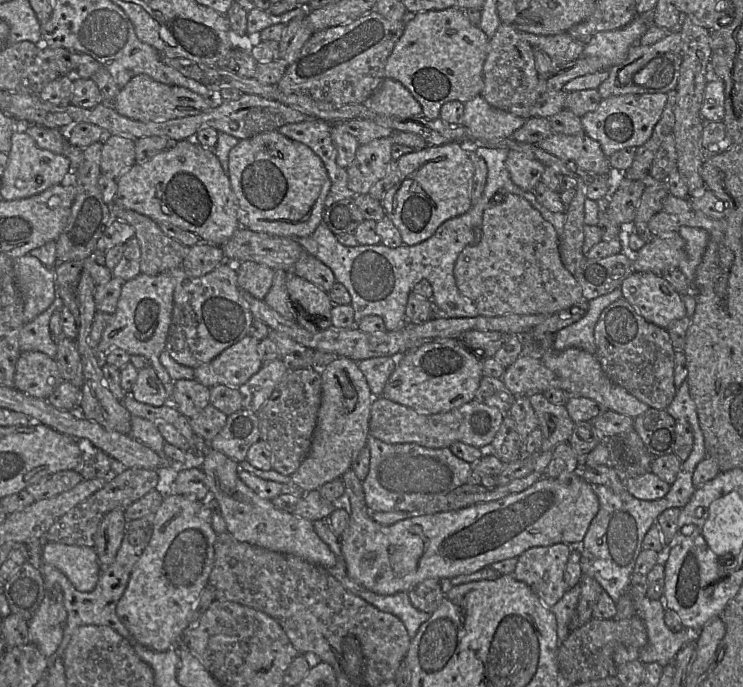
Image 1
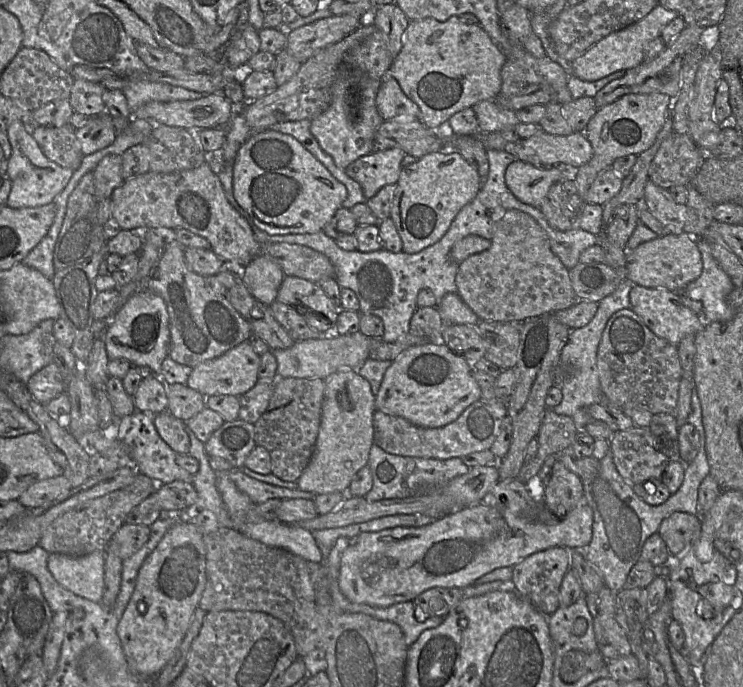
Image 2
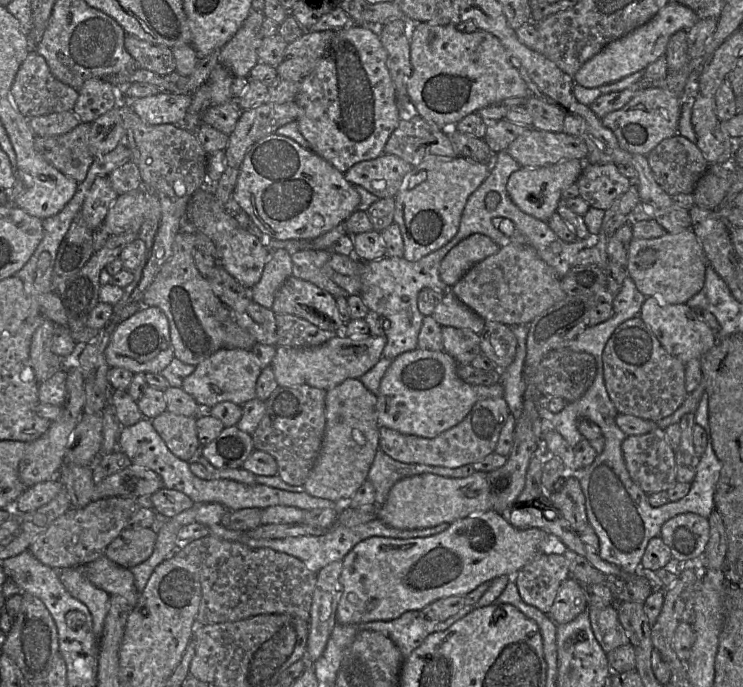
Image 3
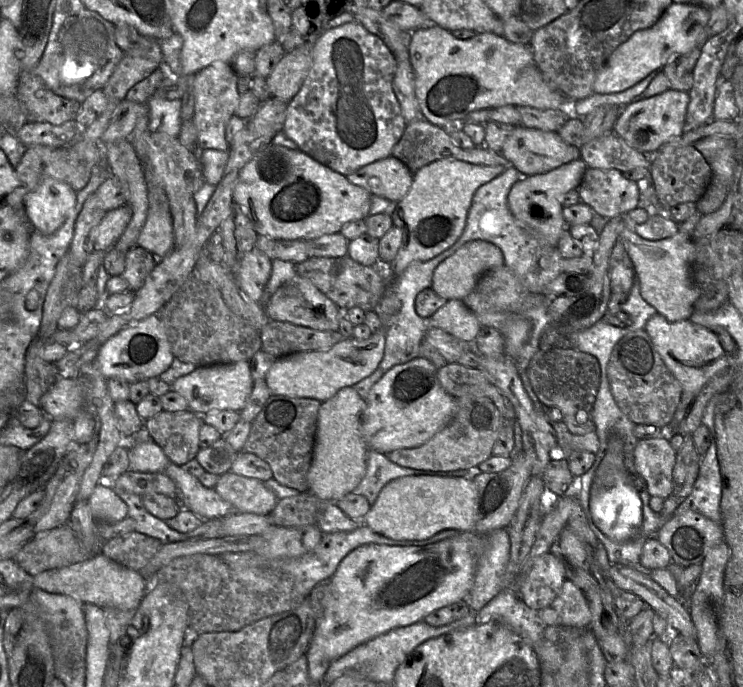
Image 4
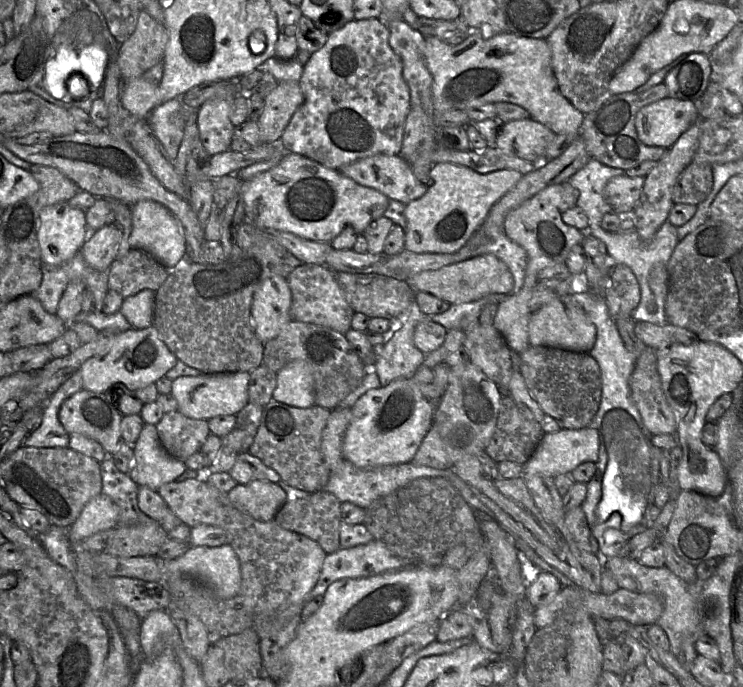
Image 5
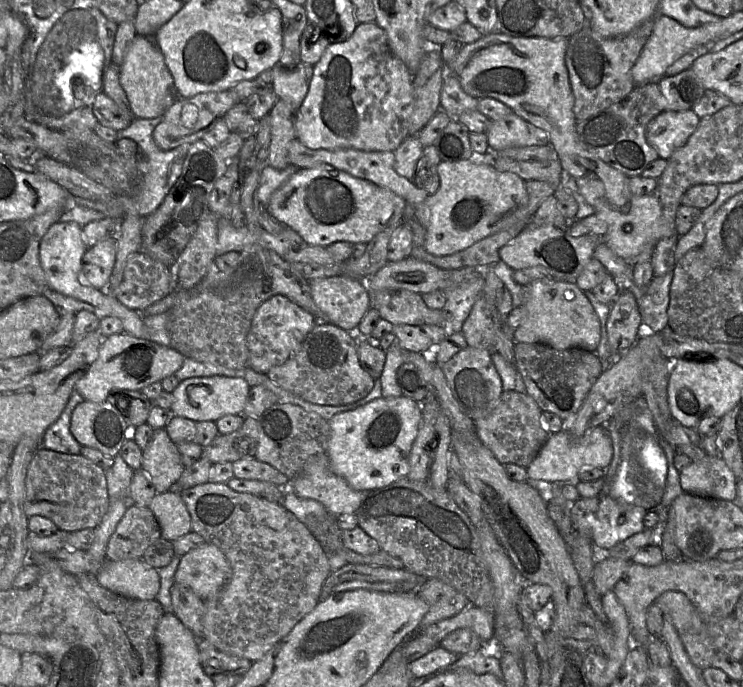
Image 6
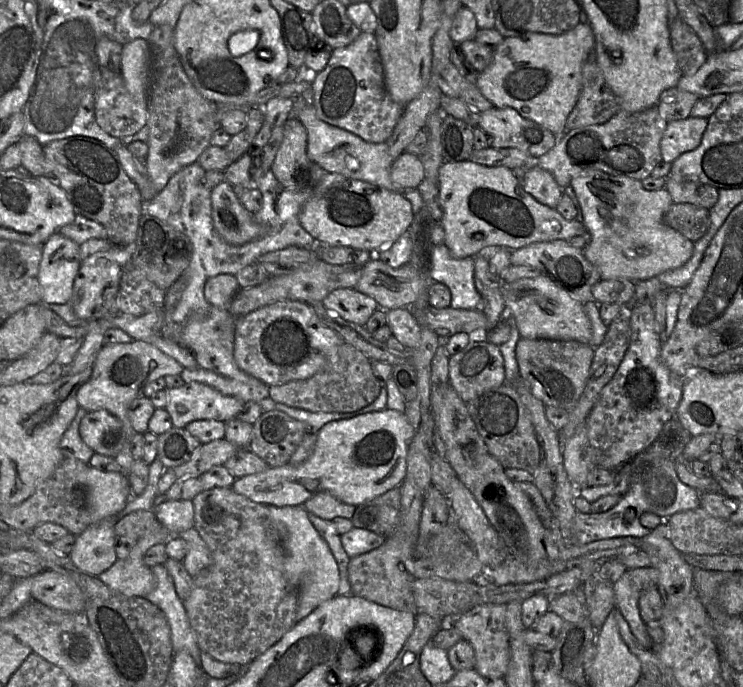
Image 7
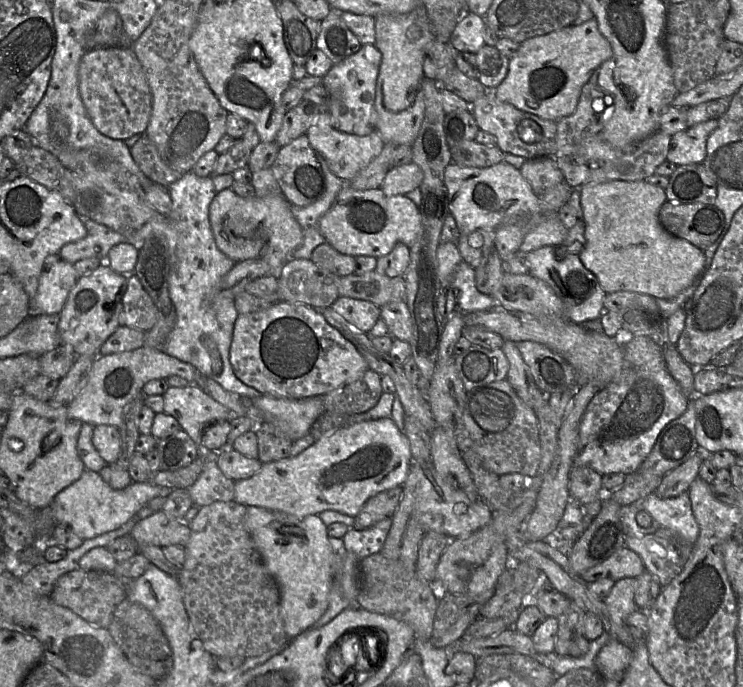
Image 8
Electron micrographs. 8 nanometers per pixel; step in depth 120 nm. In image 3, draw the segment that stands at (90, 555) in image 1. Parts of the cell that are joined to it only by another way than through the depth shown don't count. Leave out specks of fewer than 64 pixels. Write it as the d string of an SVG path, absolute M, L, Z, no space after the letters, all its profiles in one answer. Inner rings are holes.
M84 565L58 571L58 578L66 590L88 608L92 616L92 628L100 639L104 629L105 617L109 610L110 595L95 587L86 577Z

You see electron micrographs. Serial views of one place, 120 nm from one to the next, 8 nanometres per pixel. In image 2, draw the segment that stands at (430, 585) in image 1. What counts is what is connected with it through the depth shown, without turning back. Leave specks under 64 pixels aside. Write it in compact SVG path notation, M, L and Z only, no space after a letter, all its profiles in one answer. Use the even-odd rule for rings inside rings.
M434 587L425 590L413 600L415 617L419 621L427 617L445 617L463 597L459 588Z

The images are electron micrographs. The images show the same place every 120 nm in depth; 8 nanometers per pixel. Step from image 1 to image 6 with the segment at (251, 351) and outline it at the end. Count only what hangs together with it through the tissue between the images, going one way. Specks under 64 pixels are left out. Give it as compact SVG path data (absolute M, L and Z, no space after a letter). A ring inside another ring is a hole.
M226 376L192 377L179 382L171 392L170 415L194 421L214 421L227 415L242 414L250 386L243 378Z

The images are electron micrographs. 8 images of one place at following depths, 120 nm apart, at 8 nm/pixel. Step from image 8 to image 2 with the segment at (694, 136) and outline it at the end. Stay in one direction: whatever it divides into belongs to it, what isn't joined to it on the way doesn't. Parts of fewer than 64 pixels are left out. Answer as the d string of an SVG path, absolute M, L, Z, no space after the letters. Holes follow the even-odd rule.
M663 93L627 94L597 110L584 131L593 148L592 158L575 169L573 178L577 184L577 194L585 202L585 194L595 178L603 170L610 168L614 160L621 156L638 156L650 148L662 129L667 115L671 113L673 98Z

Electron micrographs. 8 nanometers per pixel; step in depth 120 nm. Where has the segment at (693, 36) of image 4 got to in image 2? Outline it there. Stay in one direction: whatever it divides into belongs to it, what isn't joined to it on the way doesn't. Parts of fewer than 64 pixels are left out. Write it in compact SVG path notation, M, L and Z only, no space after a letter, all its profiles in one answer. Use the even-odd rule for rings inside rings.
M658 4L647 16L636 23L613 32L601 39L569 66L571 75L585 81L596 81L620 70L637 67L645 60L645 49L649 42L661 36L661 32L678 13Z

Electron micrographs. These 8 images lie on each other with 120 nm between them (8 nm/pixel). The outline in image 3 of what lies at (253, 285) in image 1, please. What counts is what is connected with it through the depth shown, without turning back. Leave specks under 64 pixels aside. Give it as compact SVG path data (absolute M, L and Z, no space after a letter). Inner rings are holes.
M287 249L271 250L261 279L249 289L251 300L265 308L272 308L277 291L291 276L291 253Z

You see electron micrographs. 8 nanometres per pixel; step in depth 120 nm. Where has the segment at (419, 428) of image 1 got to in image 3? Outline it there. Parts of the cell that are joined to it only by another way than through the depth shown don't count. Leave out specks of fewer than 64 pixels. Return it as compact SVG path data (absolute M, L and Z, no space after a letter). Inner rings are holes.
M504 397L487 398L475 403L459 424L434 438L407 435L390 428L379 427L379 449L392 459L406 464L425 464L446 468L472 465L495 450L509 413Z

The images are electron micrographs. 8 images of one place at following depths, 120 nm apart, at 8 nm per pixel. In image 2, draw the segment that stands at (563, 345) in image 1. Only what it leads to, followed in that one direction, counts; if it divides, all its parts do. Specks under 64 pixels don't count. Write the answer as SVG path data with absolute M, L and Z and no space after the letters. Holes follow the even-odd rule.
M626 279L612 294L600 301L593 319L582 328L572 329L569 333L568 341L561 351L559 364L567 370L568 375L561 386L562 401L553 410L557 414L571 417L577 432L585 429L585 426L590 421L597 421L588 415L587 408L593 404L603 403L604 399L606 399L601 389L597 368L598 347L610 317L619 310L630 308L630 291L633 285Z

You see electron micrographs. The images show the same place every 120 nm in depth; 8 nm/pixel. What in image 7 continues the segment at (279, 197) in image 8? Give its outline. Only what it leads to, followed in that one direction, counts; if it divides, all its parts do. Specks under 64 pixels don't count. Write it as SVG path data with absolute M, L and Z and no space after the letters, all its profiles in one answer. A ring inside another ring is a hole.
M227 180L211 190L211 210L213 225L228 244L240 246L258 239L266 232L255 214L245 209Z

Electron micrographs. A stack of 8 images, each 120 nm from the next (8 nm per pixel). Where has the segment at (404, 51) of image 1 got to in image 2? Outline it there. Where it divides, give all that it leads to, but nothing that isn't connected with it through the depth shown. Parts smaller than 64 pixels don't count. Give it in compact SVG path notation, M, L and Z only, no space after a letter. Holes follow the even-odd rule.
M451 16L446 21L438 21L434 18L424 18L411 20L407 29L403 34L402 48L399 54L393 59L392 64L388 70L388 75L394 77L399 83L404 93L414 101L420 108L420 120L426 127L432 130L442 130L446 128L449 118L456 112L472 107L483 100L496 100L501 89L501 69L506 60L506 56L502 53L500 48L492 41L488 33L479 24L466 24L459 16Z

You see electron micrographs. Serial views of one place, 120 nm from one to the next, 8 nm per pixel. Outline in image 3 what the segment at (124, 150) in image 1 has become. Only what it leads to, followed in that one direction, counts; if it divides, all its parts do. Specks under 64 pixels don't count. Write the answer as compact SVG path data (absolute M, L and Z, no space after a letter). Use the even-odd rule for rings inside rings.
M108 176L95 179L81 208L81 218L89 229L95 231L103 224L117 196Z

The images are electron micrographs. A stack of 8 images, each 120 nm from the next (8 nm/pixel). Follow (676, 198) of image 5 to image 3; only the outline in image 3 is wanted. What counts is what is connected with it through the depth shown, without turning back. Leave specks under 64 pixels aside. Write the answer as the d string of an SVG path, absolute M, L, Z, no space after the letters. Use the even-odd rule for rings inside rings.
M680 134L662 140L647 158L656 182L670 196L693 194L697 182L710 165L696 143Z

